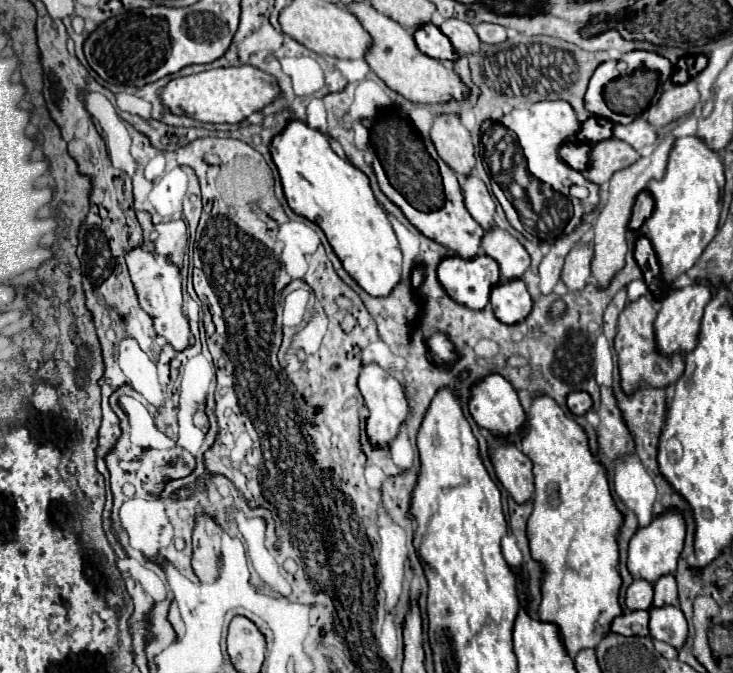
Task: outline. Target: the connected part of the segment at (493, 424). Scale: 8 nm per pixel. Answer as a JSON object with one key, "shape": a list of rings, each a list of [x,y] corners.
{"shape":[[[490,373],[470,387],[468,411],[494,437],[514,435],[526,423],[526,413],[514,387],[498,373]]]}

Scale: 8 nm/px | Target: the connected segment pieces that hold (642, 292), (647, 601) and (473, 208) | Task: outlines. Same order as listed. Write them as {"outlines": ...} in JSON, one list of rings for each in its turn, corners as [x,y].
{"outlines":[[[[632,281],[628,285],[628,301],[636,301],[640,297],[650,297],[650,289],[644,281]]],[[[636,579],[628,589],[626,589],[626,607],[630,611],[636,611],[636,609],[650,609],[652,605],[652,585],[644,579]]],[[[474,173],[462,179],[462,195],[464,195],[464,205],[468,213],[480,223],[482,229],[492,227],[492,217],[494,217],[494,201],[482,183]]]]}

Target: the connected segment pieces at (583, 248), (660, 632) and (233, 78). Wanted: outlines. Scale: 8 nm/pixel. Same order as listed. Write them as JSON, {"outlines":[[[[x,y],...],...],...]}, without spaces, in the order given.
{"outlines":[[[[576,243],[568,253],[562,267],[562,281],[570,291],[580,291],[590,281],[590,261],[592,261],[592,245]]],[[[652,607],[650,609],[650,635],[658,641],[672,645],[674,649],[682,649],[688,637],[688,623],[684,613],[678,607]]],[[[238,65],[238,67],[226,67],[226,69],[210,69],[210,71],[202,71],[196,75],[188,75],[188,77],[176,77],[170,79],[166,83],[166,87],[160,93],[162,105],[174,113],[174,115],[188,115],[194,117],[198,121],[204,123],[240,123],[242,117],[248,117],[256,111],[260,111],[262,107],[266,107],[272,99],[278,97],[278,85],[276,79],[252,65]]]]}

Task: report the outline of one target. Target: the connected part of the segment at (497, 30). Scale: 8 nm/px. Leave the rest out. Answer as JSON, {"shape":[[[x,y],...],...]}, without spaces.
{"shape":[[[478,23],[474,25],[474,31],[478,35],[478,39],[482,43],[504,43],[506,41],[506,29],[502,25],[494,25],[494,23]]]}

